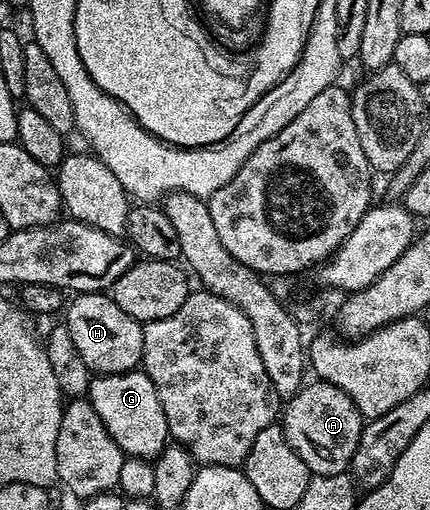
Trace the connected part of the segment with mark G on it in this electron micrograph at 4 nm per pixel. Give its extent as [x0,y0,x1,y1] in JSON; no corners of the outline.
[87,369,170,460]

